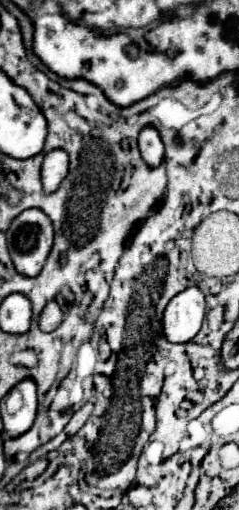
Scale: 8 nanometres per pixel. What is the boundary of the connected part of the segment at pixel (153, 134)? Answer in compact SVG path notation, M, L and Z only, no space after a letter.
M148 125L148 127L144 127L140 131L140 135L138 135L138 147L140 147L142 159L148 165L152 165L152 167L156 167L162 161L162 157L164 157L164 143L162 143L158 131L152 125Z

